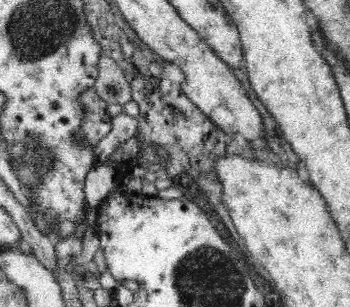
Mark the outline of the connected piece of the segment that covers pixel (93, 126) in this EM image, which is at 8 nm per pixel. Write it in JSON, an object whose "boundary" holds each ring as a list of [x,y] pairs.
{"boundary":[[[87,87],[81,93],[79,102],[83,104],[83,119],[80,120],[77,134],[73,135],[79,145],[96,147],[112,128],[112,117],[107,113],[106,101],[103,101],[96,92],[95,87]]]}

